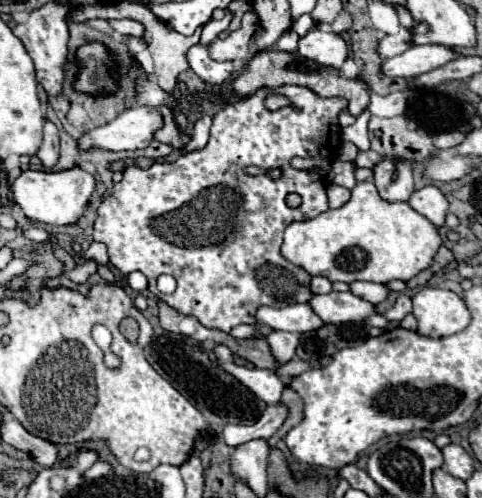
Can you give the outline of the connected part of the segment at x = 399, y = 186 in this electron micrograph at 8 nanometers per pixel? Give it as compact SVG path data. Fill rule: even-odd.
M383 158L375 168L375 186L379 190L379 196L385 202L407 202L413 188L413 174L411 164L399 160L399 158ZM397 170L399 178L393 182L391 174Z

